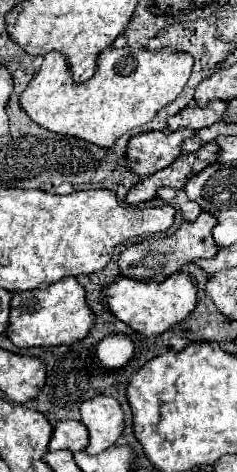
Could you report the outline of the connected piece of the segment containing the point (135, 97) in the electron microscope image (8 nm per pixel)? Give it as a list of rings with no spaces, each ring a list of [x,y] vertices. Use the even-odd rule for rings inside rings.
[[[109,47],[99,55],[97,73],[85,83],[75,83],[67,71],[67,59],[59,53],[47,53],[41,69],[21,93],[21,107],[35,123],[49,131],[73,135],[99,147],[111,147],[129,129],[151,121],[159,109],[183,91],[193,63],[193,57],[183,51]]]

